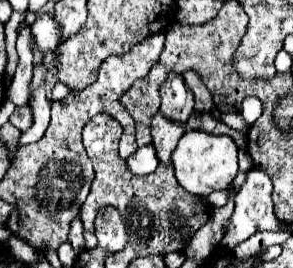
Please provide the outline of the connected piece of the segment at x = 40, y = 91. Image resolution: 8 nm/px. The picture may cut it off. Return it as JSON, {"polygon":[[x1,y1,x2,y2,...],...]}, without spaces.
{"polygon":[[45,85,40,86,32,97,32,112,34,117,33,125,29,128,29,131,23,132,19,135,17,149,23,147,23,145,37,143,37,141,43,137,49,126,51,104,50,101,45,98]]}

